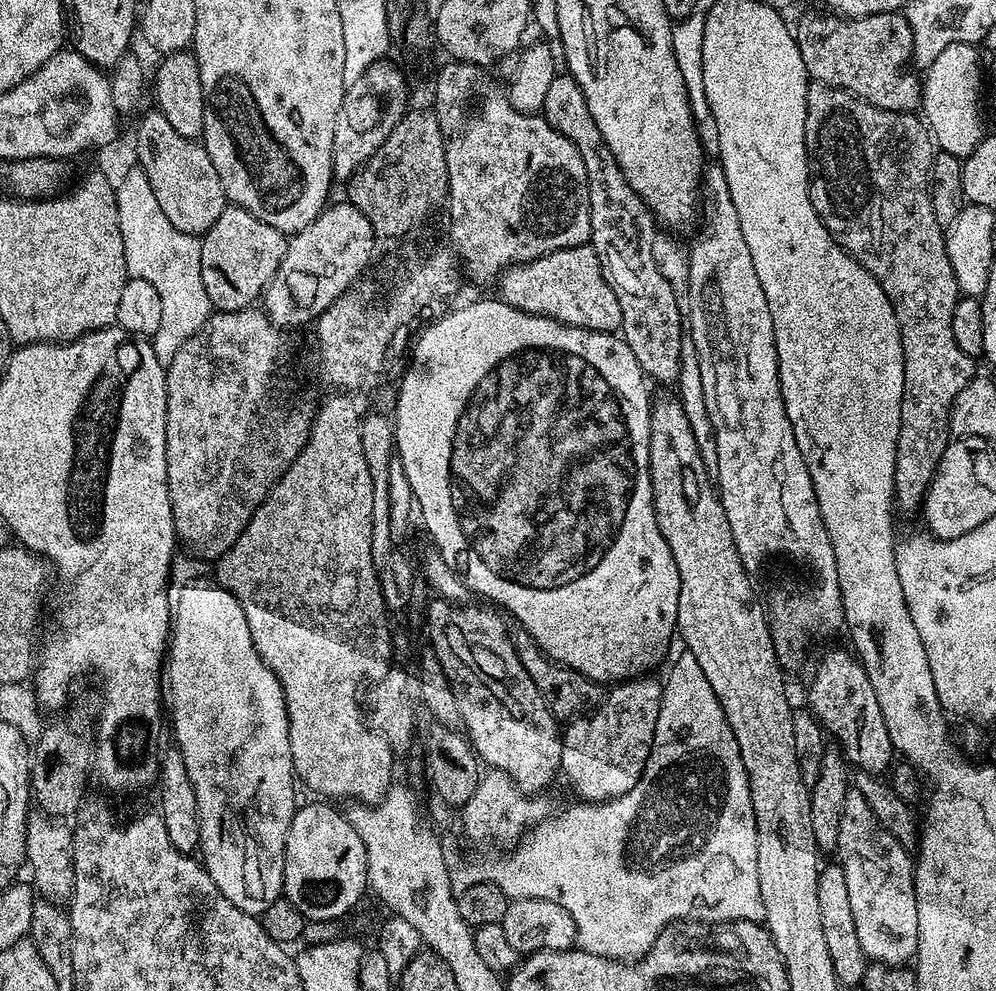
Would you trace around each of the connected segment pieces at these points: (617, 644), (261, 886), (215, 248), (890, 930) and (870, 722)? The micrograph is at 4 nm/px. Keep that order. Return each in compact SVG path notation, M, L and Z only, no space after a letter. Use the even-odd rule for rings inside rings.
M493 298L493 300L476 300L476 301L474 301L474 302L473 302L473 304L464 304L464 305L462 305L462 306L461 306L461 308L456 308L456 309L455 309L455 308L456 308L456 307L453 307L453 308L452 308L452 309L451 309L451 310L449 310L449 311L447 311L447 312L445 312L445 313L444 313L444 315L443 315L443 316L441 316L441 317L440 317L440 319L439 319L439 320L437 320L437 321L435 321L435 322L433 322L433 323L431 323L431 324L429 324L429 325L427 325L427 327L425 327L425 328L424 328L424 329L423 329L423 331L421 331L421 332L424 332L424 333L422 333L422 334L421 334L421 336L420 336L420 337L418 337L418 338L417 338L417 340L416 340L416 345L414 345L414 346L413 346L413 348L412 348L412 365L410 365L410 366L409 366L409 368L408 368L408 369L406 369L406 370L405 370L405 372L404 372L404 377L402 377L402 378L401 378L401 380L400 380L400 389L398 389L398 390L397 390L397 392L396 392L396 414L395 414L395 413L394 413L394 437L395 437L395 451L394 451L394 452L395 452L395 455L396 455L396 456L397 456L397 457L399 457L399 458L400 458L400 459L401 459L401 460L402 460L402 467L403 467L403 469L404 469L404 470L405 470L405 472L406 472L406 478L408 478L408 479L409 479L409 482L410 482L410 490L411 490L411 491L412 491L412 498L413 498L413 501L414 501L414 504L415 504L415 507L416 507L416 508L418 508L418 507L420 507L420 516L421 516L421 518L422 518L422 519L424 519L424 524L425 524L425 526L426 526L426 527L428 527L428 532L429 532L429 534L430 534L430 535L432 535L432 540L431 540L431 543L432 543L432 544L433 544L433 545L434 545L434 547L436 547L436 549L437 549L437 550L439 550L439 551L440 551L440 553L441 553L441 554L442 554L442 558L443 558L443 559L444 559L444 560L445 560L445 561L446 561L446 563L448 563L448 564L449 564L449 565L450 565L450 567L451 567L451 568L453 568L453 570L455 570L455 571L456 571L456 574L457 574L457 576L459 576L459 577L460 577L460 579L461 579L461 580L463 580L463 581L464 581L464 585L465 585L465 586L467 586L467 587L468 587L468 590L469 590L469 593L472 593L472 594L475 594L475 595L476 595L476 592L477 592L477 594L478 594L478 595L480 595L480 596L485 596L485 598L484 598L484 597L480 597L480 598L483 598L483 599L484 599L484 600L485 600L485 601L488 601L488 602L491 602L491 603L492 603L492 604L493 604L493 605L496 605L496 606L499 606L499 607L500 607L500 608L501 608L501 609L503 609L503 611L504 611L504 612L505 612L505 613L508 613L508 612L512 612L512 616L513 616L513 618L514 618L514 619L516 619L516 620L517 620L517 621L516 621L516 622L515 622L515 623L516 623L516 624L517 624L517 625L519 625L519 627L522 627L522 628L525 628L525 629L526 629L526 630L527 630L527 632L529 632L529 634L530 634L530 635L531 635L531 636L532 636L532 639L533 639L533 640L535 640L535 642L536 642L536 644L537 644L537 645L538 645L538 646L539 646L539 647L540 647L540 649L541 649L541 650L542 650L542 651L543 651L543 652L544 652L544 653L546 653L546 654L547 654L547 655L548 655L548 656L549 656L549 658L551 658L551 660L557 660L557 661L558 661L558 662L559 662L559 663L560 663L560 664L565 664L565 665L566 665L566 666L570 666L570 667L571 667L571 668L573 668L573 669L574 669L574 670L578 670L578 671L579 671L579 672L581 672L581 674L583 674L583 676L586 676L586 677L588 677L588 679L590 679L590 680L595 680L595 681L597 681L597 682L605 682L605 681L604 681L604 680L612 680L612 681L608 681L608 682L619 682L619 681L621 681L621 680L631 680L631 679L633 679L633 678L635 678L635 677L637 677L637 676L642 676L642 675L645 675L645 674L648 674L648 673L651 673L651 672L652 672L652 671L653 671L653 670L652 670L652 669L651 669L651 668L652 668L652 667L654 667L654 666L655 666L655 664L656 664L656 663L658 663L658 662L659 662L659 660L660 660L660 659L662 659L662 658L663 658L663 656L664 656L664 651L666 651L666 650L667 650L667 648L668 648L668 643L670 643L670 642L671 642L671 640L672 640L672 636L673 636L673 640L674 640L674 633L675 633L675 632L676 632L676 619L677 619L677 618L678 618L678 594L679 594L679 593L680 593L680 579L679 579L679 578L678 578L678 566L674 566L674 554L670 554L670 546L666 546L666 538L662 538L662 530L658 530L658 522L657 522L657 521L656 521L656 515L655 515L655 514L654 514L654 506L653 506L653 505L652 505L652 483L651 483L651 482L650 482L650 466L649 466L649 465L648 465L648 463L649 463L649 462L650 462L650 414L651 414L651 413L652 413L652 400L651 400L651 399L650 399L650 395L649 395L649 396L648 396L648 384L649 384L649 381L648 381L648 380L647 380L647 379L646 379L646 377L645 377L645 375L644 375L644 372L643 372L643 370L642 370L642 369L641 369L641 368L640 368L640 363L639 363L639 362L638 362L638 358L634 358L634 350L630 350L630 346L629 346L629 345L628 345L628 344L627 344L627 343L626 343L626 342L625 342L625 340L623 340L623 339L622 339L622 338L621 338L621 337L620 337L620 336L619 336L619 335L616 335L616 334L613 334L613 333L611 333L611 332L591 332L591 331L590 331L590 330L586 330L586 329L585 329L585 328L571 328L571 326L570 326L570 325L569 325L569 324L559 324L559 322L558 322L558 321L557 321L557 320L551 320L551 319L550 319L550 318L546 318L546 317L545 317L545 316L531 316L531 315L530 315L530 314L526 314L526 313L525 313L525 312L523 312L523 311L522 311L522 310L518 310L518 309L517 309L517 308L511 308L511 306L509 306L509 304L505 304L505 303L504 303L504 301L503 301L503 300L501 300L501 299L499 299L499 298Z
M200 580L197 584L188 584L174 600L174 619L170 633L170 643L166 649L166 696L172 699L170 708L170 728L176 735L175 747L180 749L182 762L186 762L186 774L190 774L190 786L194 786L194 794L198 802L198 818L200 819L199 855L204 868L214 878L214 886L238 906L238 910L246 910L251 916L259 917L274 901L281 899L284 890L284 851L286 850L286 834L290 830L290 822L298 807L296 788L298 781L292 770L290 754L290 730L288 729L288 711L284 701L284 691L270 666L258 654L254 646L254 638L250 638L250 626L246 626L246 614L242 614L242 606L238 598L222 585Z
M226 206L218 222L210 226L200 241L202 250L202 286L218 312L237 312L251 308L263 297L288 249L289 237L274 230L244 208Z
M849 787L846 794L846 802L842 809L842 826L838 826L836 852L840 869L846 874L846 890L850 893L850 911L854 913L858 943L862 946L865 957L877 964L907 965L915 957L918 946L914 860L909 849L897 842L878 822L878 818L874 818L874 810L866 806L866 798L862 798L862 794L854 787Z
M851 651L828 652L821 658L808 684L808 704L827 735L837 740L833 741L849 765L873 774L887 773L893 767L894 749L886 730L886 718L882 718L882 706L878 706L878 697L874 695L866 670Z

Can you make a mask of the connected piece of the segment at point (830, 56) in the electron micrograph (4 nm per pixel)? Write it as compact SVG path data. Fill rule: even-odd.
M900 12L870 14L853 20L835 14L824 15L828 16L808 16L794 28L796 41L802 50L802 62L806 62L809 77L826 86L847 88L858 98L862 98L882 110L915 113L920 108L922 80L912 59L914 34L908 19Z

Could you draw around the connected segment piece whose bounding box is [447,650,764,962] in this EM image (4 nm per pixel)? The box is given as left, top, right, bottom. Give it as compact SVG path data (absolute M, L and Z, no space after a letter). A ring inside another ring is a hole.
M687 650L681 651L681 656L672 664L668 677L663 677L664 693L660 699L658 722L654 726L654 742L650 750L650 758L646 762L646 770L642 778L626 794L613 800L604 800L601 804L576 802L573 808L560 812L556 817L545 818L535 828L524 833L518 843L505 856L452 856L447 857L450 886L453 892L459 893L470 886L479 884L482 880L489 880L502 894L508 896L509 901L525 900L526 898L546 898L546 902L558 902L562 910L570 910L570 918L574 918L576 931L575 947L582 952L598 954L611 960L631 962L645 956L660 937L660 933L670 924L698 920L702 924L721 924L745 920L754 924L761 923L764 918L764 907L758 890L758 830L754 818L754 806L750 802L750 786L746 766L742 766L742 754L738 750L738 742L734 738L734 730L730 730L730 722L726 722L726 714L710 687L706 682L706 674L702 674L702 666L698 666L698 658Z

